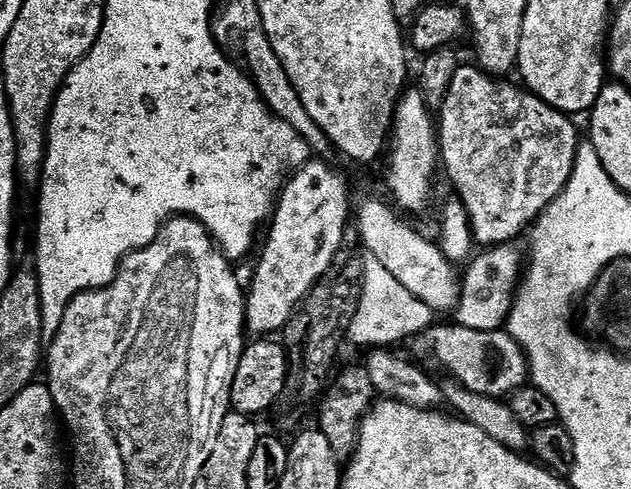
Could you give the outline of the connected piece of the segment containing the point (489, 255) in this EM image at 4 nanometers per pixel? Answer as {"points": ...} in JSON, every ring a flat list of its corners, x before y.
{"points":[[500,244,497,247,487,248,467,264,469,267,465,275,464,273,462,275,460,299,454,310,455,322,464,328,482,332,499,330,507,322,522,271,521,252,519,255,514,248,513,244]]}

